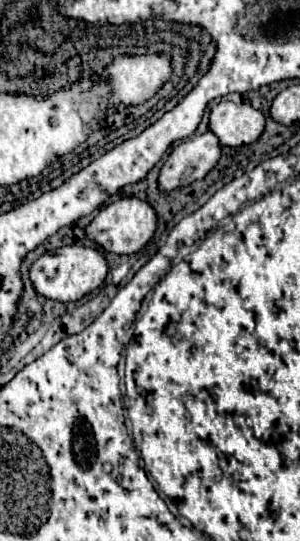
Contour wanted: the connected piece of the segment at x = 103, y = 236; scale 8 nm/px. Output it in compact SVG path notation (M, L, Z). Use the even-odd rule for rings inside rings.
M121 198L99 210L95 220L87 226L87 234L91 240L101 244L107 252L135 254L153 238L155 228L157 228L157 214L151 204L139 198Z

